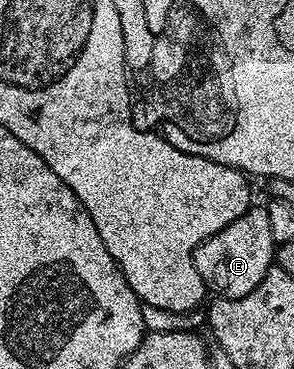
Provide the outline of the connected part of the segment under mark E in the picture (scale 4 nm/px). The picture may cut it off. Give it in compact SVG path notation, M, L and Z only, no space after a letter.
M262 205L251 206L249 211L236 217L232 225L220 229L220 233L208 237L194 250L196 273L200 273L207 288L215 296L223 299L239 299L252 293L252 289L256 289L256 285L264 281L275 259L276 244L266 207Z

